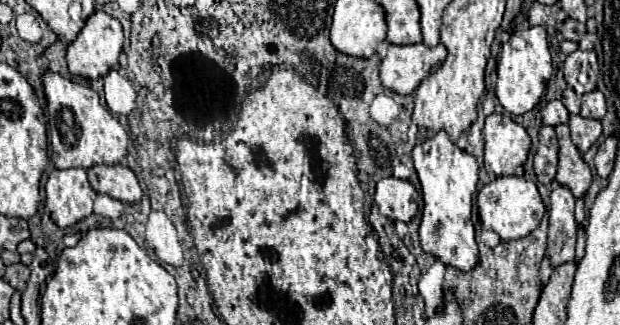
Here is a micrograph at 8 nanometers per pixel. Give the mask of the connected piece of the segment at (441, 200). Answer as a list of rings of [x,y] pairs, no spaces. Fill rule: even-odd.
[[[438,131],[412,149],[412,159],[424,199],[420,223],[420,243],[424,251],[442,259],[446,265],[470,271],[478,263],[478,245],[474,241],[474,225],[470,219],[472,193],[476,191],[478,183],[476,157],[452,143],[448,133]]]

